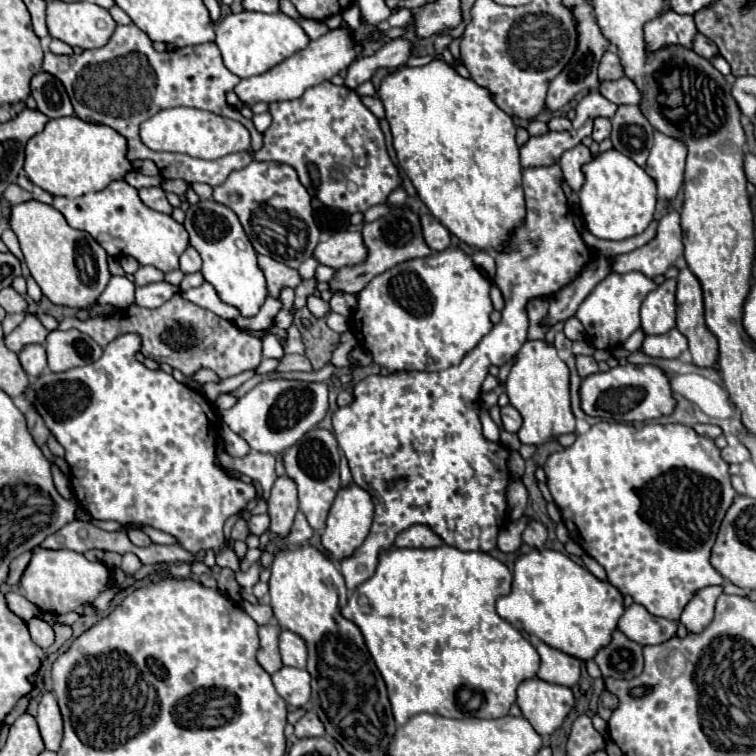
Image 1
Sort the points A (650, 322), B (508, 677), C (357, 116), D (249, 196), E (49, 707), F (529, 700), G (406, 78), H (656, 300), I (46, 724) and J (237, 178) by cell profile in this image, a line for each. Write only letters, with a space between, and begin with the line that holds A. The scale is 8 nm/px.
A H
B
C
D J
E I
F
G

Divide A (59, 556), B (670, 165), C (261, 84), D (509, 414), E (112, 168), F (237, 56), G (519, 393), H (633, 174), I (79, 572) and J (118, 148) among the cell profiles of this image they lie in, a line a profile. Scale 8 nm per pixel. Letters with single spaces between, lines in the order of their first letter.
A I
B
C
D
E J
F
G
H

